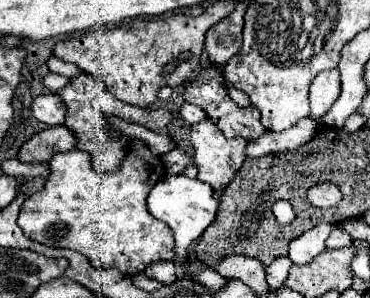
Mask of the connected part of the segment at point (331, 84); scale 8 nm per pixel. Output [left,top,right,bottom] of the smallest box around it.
[309,69,341,119]

